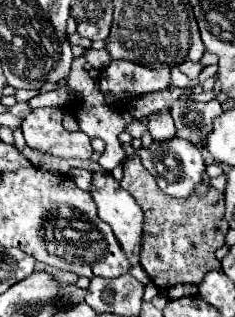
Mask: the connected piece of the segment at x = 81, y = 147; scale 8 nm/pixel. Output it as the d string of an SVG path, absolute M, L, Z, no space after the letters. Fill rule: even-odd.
M77 104L61 108L35 108L21 124L27 146L59 158L89 160L93 154L91 138L83 132L67 132L63 128L63 116L75 112Z

